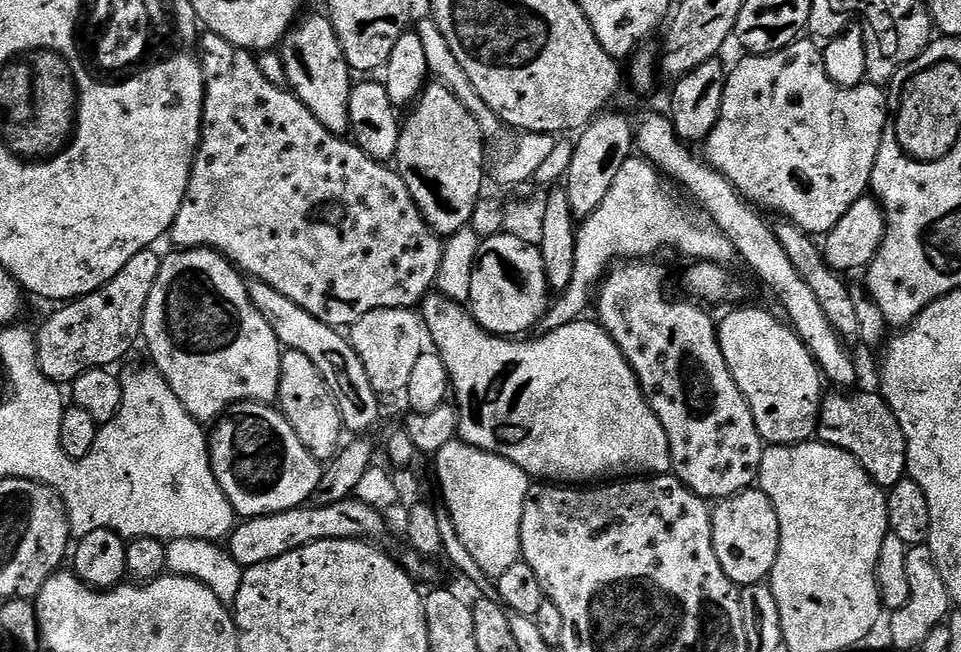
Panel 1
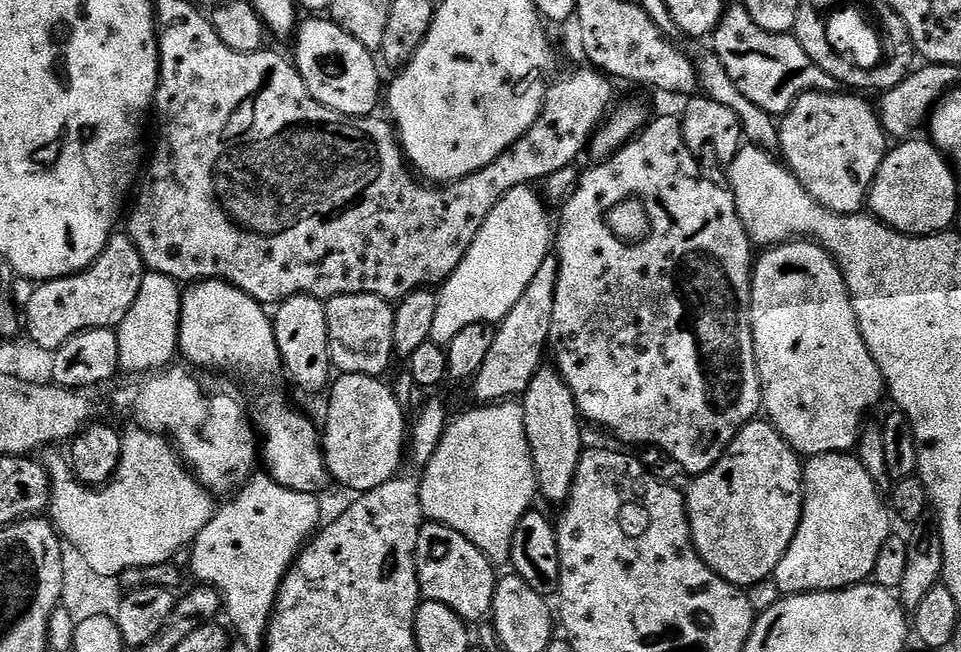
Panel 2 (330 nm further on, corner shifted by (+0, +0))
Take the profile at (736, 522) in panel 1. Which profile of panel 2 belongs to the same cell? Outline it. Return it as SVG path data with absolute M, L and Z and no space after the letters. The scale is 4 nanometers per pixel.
M757 418L736 435L717 464L691 483L686 488L688 525L694 546L706 566L741 590L754 586L754 582L769 579L786 550L790 550L790 542L794 542L802 518L804 464L798 453L776 433L776 428L767 419Z

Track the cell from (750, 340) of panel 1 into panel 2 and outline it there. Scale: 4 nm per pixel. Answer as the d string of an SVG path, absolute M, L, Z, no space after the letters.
M797 238L788 241L786 244L774 244L771 248L763 249L759 253L758 259L755 261L752 269L752 337L754 338L754 358L756 359L756 365L758 366L758 378L760 379L760 395L762 397L762 412L766 417L769 424L774 425L776 433L779 434L787 444L793 448L801 457L807 458L810 456L821 456L822 454L830 454L831 452L847 452L851 453L855 449L856 444L860 440L860 431L864 429L866 421L869 419L868 411L879 402L880 399L885 399L886 389L884 387L884 379L882 374L878 370L878 362L874 362L874 358L870 354L870 350L866 346L866 342L862 338L862 330L858 326L858 318L854 314L854 306L852 305L852 299L848 293L848 287L844 281L844 275L840 273L840 268L833 260L832 255L829 254L821 244L815 243L807 238Z

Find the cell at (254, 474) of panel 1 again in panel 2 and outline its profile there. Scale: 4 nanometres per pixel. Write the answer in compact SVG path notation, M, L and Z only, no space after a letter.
M366 374L337 375L331 381L328 396L328 417L322 424L322 447L324 461L337 485L349 488L352 494L369 492L390 482L401 471L400 463L406 460L406 420L404 408L383 379Z

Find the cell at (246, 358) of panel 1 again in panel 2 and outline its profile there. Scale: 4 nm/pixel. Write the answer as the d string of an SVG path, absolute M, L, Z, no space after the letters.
M202 280L192 282L183 289L180 298L180 347L181 357L185 356L187 363L193 369L209 368L209 373L233 372L236 376L248 376L248 384L252 388L261 388L260 396L250 400L250 419L258 433L259 443L262 445L262 468L274 482L286 486L286 490L298 490L302 494L320 496L328 487L333 487L334 481L330 470L324 461L324 449L318 428L311 424L296 408L288 405L288 400L272 388L272 379L281 375L282 365L278 342L274 338L272 316L267 312L265 305L259 304L250 294L238 290L227 280Z

